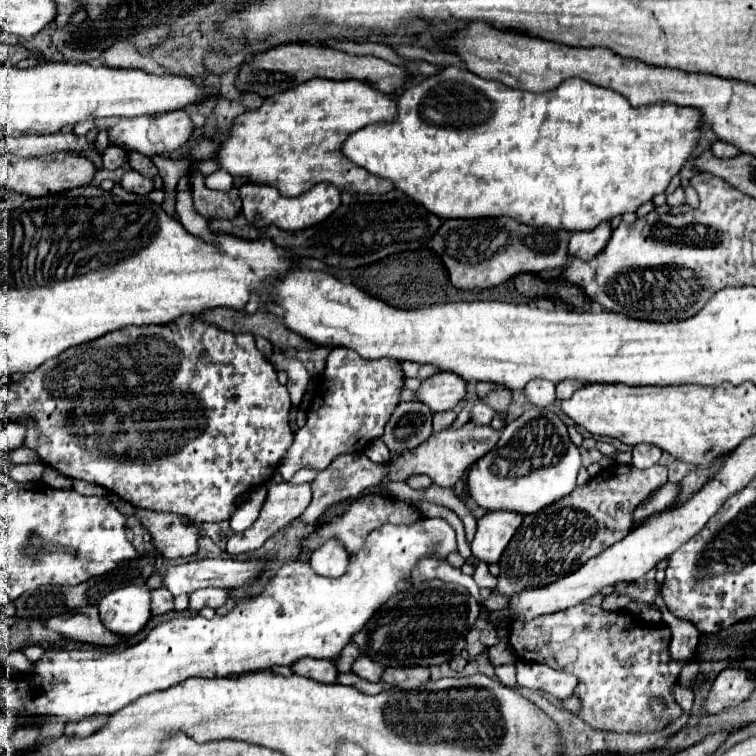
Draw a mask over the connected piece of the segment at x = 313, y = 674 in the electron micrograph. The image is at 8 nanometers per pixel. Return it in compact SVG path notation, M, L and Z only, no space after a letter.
M302 659L292 665L292 673L310 677L310 679L318 679L320 683L334 683L338 675L334 663L326 659Z

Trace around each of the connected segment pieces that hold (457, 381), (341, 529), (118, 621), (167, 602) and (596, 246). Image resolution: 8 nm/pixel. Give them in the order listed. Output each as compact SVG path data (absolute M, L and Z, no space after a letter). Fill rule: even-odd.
M438 373L430 379L424 379L420 389L416 391L418 401L426 403L432 411L448 411L454 409L466 395L468 383L454 373Z
M364 493L360 499L352 501L350 509L344 515L336 517L336 521L330 521L328 525L322 525L316 531L312 531L302 541L300 547L302 547L302 551L312 553L318 547L322 547L322 543L326 543L328 539L336 539L336 541L340 541L344 545L344 549L348 551L348 555L356 555L362 549L362 543L366 541L366 537L368 537L370 531L378 529L384 523L398 523L398 525L418 523L418 517L422 517L422 515L416 509L416 505L410 505L410 513L408 513L408 505L402 503L402 501L398 501L398 499L394 499L394 497L388 497L388 495L382 495L382 493Z
M124 585L110 591L98 605L102 623L118 635L134 635L144 629L150 615L150 589Z
M154 589L152 591L152 615L164 615L168 611L174 611L174 595L170 591Z
M608 221L600 223L592 231L572 233L572 237L570 237L570 251L568 253L572 257L588 261L588 259L596 257L606 247L606 243L610 241L610 235L612 235L612 227L610 227Z

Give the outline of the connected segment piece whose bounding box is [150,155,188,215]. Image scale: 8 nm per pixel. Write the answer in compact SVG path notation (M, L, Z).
M152 155L150 157L152 163L158 167L158 171L162 173L162 179L164 179L164 189L166 189L166 201L162 203L164 211L170 213L170 215L176 215L174 211L174 195L176 195L176 183L182 175L186 175L188 171L188 161L186 159L164 159L160 155Z

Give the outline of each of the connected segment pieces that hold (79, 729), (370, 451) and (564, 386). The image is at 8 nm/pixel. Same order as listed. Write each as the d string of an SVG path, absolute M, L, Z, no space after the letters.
M94 715L90 719L66 723L64 735L66 737L88 737L88 735L92 735L92 731L98 731L106 723L106 719L108 719L108 715Z
M374 439L370 445L368 445L368 449L364 451L364 455L370 459L370 461L384 461L384 459L388 459L390 457L390 451L388 451L388 447L384 445L384 441L382 439Z
M560 381L556 385L556 397L558 399L568 399L576 389L582 389L586 383L582 381Z

